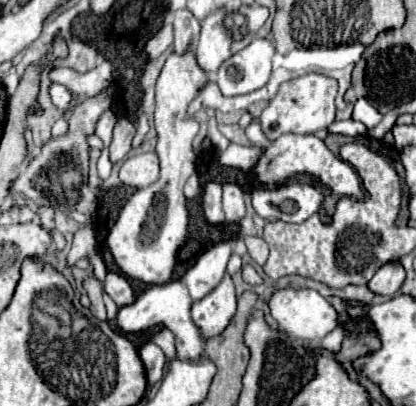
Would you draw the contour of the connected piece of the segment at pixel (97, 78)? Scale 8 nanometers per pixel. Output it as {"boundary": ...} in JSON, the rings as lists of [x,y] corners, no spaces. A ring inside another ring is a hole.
{"boundary":[[[102,61],[102,65],[98,65],[97,70],[97,73],[94,71],[80,75],[68,67],[52,67],[48,71],[48,77],[54,83],[62,83],[64,87],[70,87],[80,97],[90,99],[90,97],[98,97],[108,87],[108,83],[112,81],[114,67],[110,61]]]}

